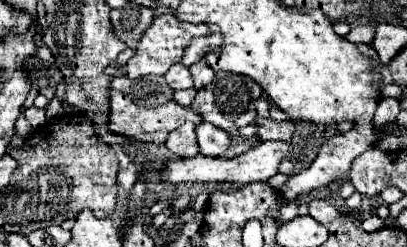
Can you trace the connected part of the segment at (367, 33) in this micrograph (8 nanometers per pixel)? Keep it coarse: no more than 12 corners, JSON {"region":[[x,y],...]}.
{"region":[[358,25],[346,35],[350,43],[372,43],[374,25]]}

